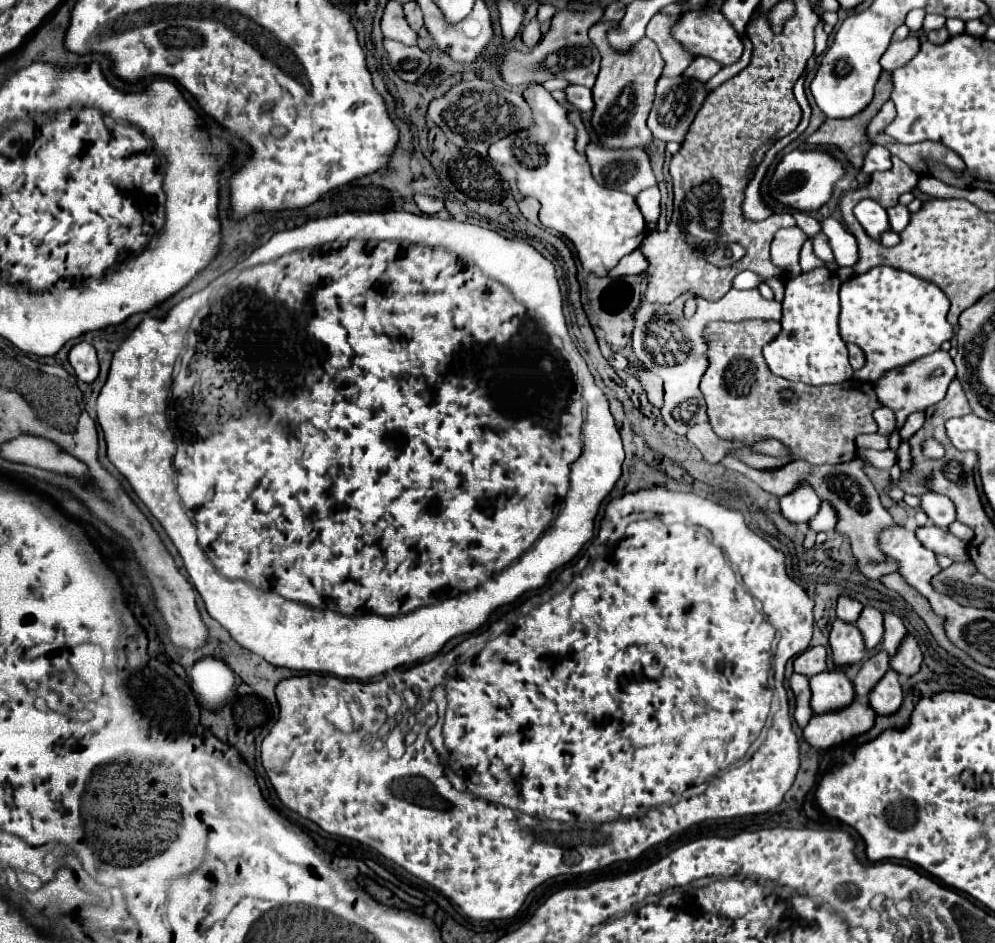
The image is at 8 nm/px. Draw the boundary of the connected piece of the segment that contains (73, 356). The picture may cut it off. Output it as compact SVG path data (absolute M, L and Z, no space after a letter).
M82 341L80 345L74 345L68 353L68 361L74 367L78 379L92 383L98 377L98 359L94 357L94 347L90 347L90 343Z

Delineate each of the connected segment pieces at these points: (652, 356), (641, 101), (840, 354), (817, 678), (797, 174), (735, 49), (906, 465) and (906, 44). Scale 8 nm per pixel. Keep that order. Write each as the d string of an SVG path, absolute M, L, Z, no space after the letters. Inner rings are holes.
M646 303L636 311L636 323L634 323L634 333L632 333L632 345L634 353L642 363L648 363L656 375L664 379L664 407L662 407L662 417L666 425L676 433L676 435L686 435L688 427L692 423L702 423L708 421L706 415L706 401L700 391L700 379L704 371L708 369L708 341L704 339L704 325L698 325L698 319L684 319L682 311L678 313L676 305L660 305L660 303Z
M604 21L604 23L592 25L588 31L590 41L598 47L602 55L600 73L592 89L594 103L596 103L594 115L592 115L592 127L600 135L600 143L604 147L614 147L614 149L644 147L648 149L652 143L652 133L646 127L646 117L652 109L654 87L656 87L658 77L662 75L664 59L660 57L656 43L648 37L642 37L630 51L616 51L608 43L608 37L606 37L606 33L616 27L618 27L618 21Z
M818 267L810 273L786 283L786 295L782 301L782 331L764 347L764 359L770 371L778 377L800 381L808 385L844 383L852 379L852 367L848 363L848 349L838 329L840 291L842 281L826 267Z
M842 669L822 671L810 679L812 709L828 711L828 707L844 707L854 697L854 685Z
M796 149L784 155L784 159L778 163L776 173L770 181L770 195L788 205L790 209L798 211L816 211L820 209L832 195L834 183L846 173L844 161L840 161L834 153L824 149Z
M698 9L698 11L688 11L682 15L682 19L674 25L674 37L694 55L708 55L716 61L720 61L722 65L732 65L734 61L740 59L742 55L742 41L736 33L736 29L728 23L728 19L724 19L724 15L720 15L720 11L712 11L712 9Z
M904 439L898 447L898 465L900 465L900 471L902 473L910 473L914 463L912 463L912 455L910 455L910 443L908 439Z
M908 35L908 37L902 39L902 41L892 41L890 47L886 49L886 53L884 53L882 59L880 59L882 69L894 71L894 69L902 67L904 63L908 63L908 61L916 55L918 49L920 49L920 41L918 41L918 37L914 37L914 35Z

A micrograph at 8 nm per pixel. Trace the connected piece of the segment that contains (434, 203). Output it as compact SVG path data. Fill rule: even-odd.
M414 195L414 201L420 207L420 211L428 213L428 215L434 215L434 213L444 209L444 201L436 199L436 197L430 197L430 195Z

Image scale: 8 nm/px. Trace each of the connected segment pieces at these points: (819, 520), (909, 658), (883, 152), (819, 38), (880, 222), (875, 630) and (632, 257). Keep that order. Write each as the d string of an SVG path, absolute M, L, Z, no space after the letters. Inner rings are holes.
M822 501L820 511L818 511L816 517L812 519L810 527L818 533L818 531L830 531L830 529L834 529L836 523L838 523L838 513L836 513L836 509L834 509L828 501Z
M908 633L900 641L894 657L890 659L890 667L894 671L898 671L900 675L914 675L920 669L920 663L922 663L922 651L920 651L916 639Z
M872 145L866 159L864 159L864 167L862 167L862 173L856 176L856 179L860 186L866 184L866 180L870 173L874 171L884 171L892 165L890 161L890 151L884 147L884 145Z
M819 22L815 27L815 50L814 54L819 56L827 49L828 35L825 33L823 22Z
M864 199L854 207L854 215L856 219L866 227L866 233L872 235L874 239L880 239L880 235L884 231L890 231L888 225L888 215L886 209L882 205L878 205L872 199Z
M864 607L858 621L856 621L856 627L862 631L862 637L864 637L864 643L868 649L874 649L878 647L882 635L884 635L884 627L882 627L882 613L874 607Z
M640 249L632 251L630 255L626 255L608 275L610 277L624 277L624 275L640 275L648 269L648 261L644 259L644 255L640 253Z

